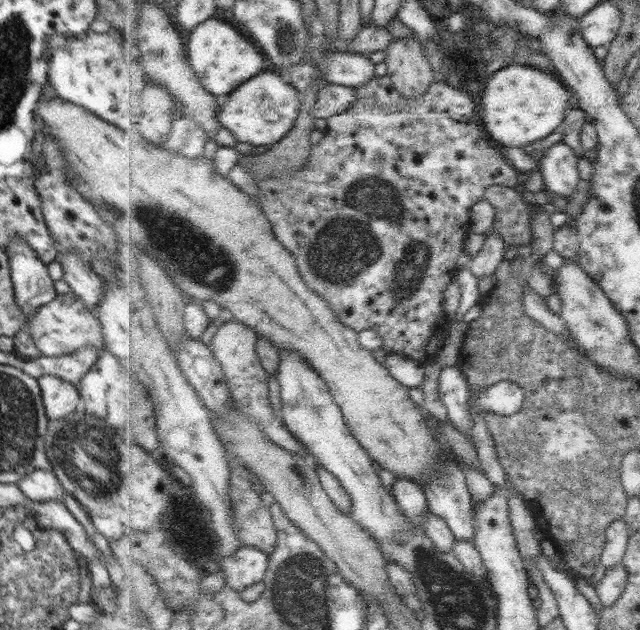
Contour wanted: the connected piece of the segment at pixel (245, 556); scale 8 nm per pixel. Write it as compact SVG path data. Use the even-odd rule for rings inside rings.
M244 545L231 557L226 557L221 563L221 569L226 572L228 585L239 593L248 586L265 582L271 566L271 555L260 547Z

